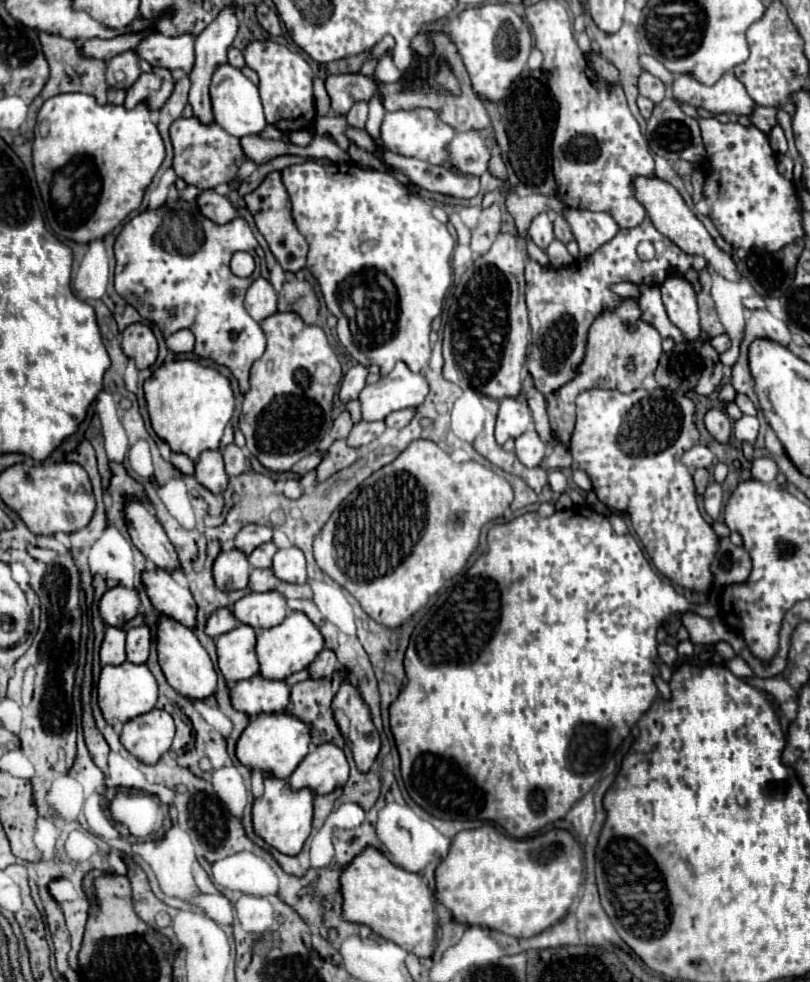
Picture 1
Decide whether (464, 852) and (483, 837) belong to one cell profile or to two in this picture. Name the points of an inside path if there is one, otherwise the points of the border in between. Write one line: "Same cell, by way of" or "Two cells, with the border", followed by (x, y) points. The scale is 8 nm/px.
Same cell, by way of (476, 858)

